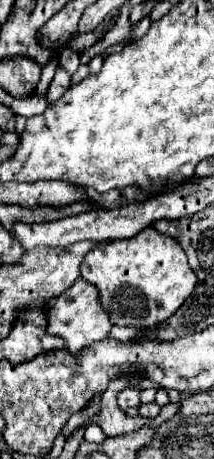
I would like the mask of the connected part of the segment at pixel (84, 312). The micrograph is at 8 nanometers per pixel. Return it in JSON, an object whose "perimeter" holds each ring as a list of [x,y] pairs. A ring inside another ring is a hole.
{"perimeter":[[[83,278],[75,280],[75,284],[67,292],[63,292],[63,296],[59,296],[49,310],[47,332],[63,338],[67,342],[67,350],[75,354],[79,354],[83,348],[87,348],[93,342],[109,338],[111,328],[113,324],[109,320],[109,312],[103,308],[99,300],[99,290],[93,284],[85,282]]]}

